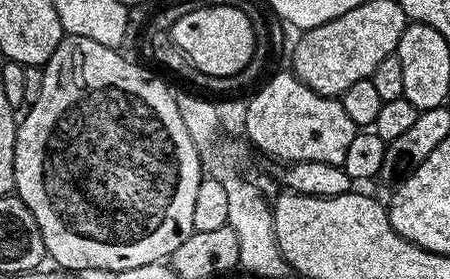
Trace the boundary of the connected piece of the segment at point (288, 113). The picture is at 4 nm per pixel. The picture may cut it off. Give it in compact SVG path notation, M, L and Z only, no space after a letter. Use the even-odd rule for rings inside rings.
M293 70L278 71L254 96L246 107L246 135L266 155L274 159L283 159L283 164L320 161L324 165L340 167L348 153L348 144L352 142L356 128L352 117L344 113L344 105L334 97L316 93L304 81L300 81Z

